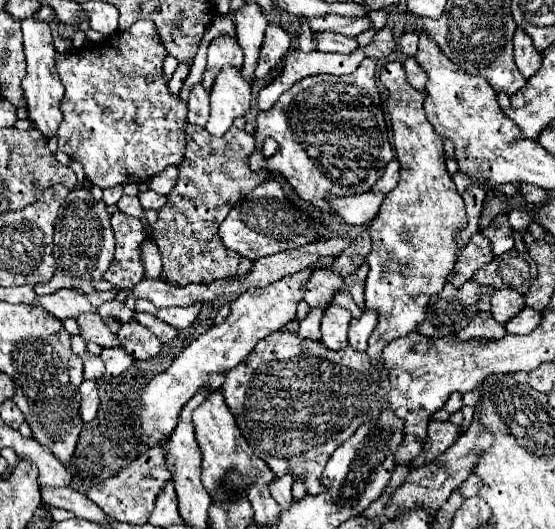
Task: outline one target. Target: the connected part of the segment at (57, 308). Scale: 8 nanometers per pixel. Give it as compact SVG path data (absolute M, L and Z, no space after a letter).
M58 290L50 296L40 296L38 300L32 302L32 306L40 306L46 312L58 316L60 320L74 318L80 312L96 312L96 308L90 306L88 298L82 294L76 294L74 290Z

